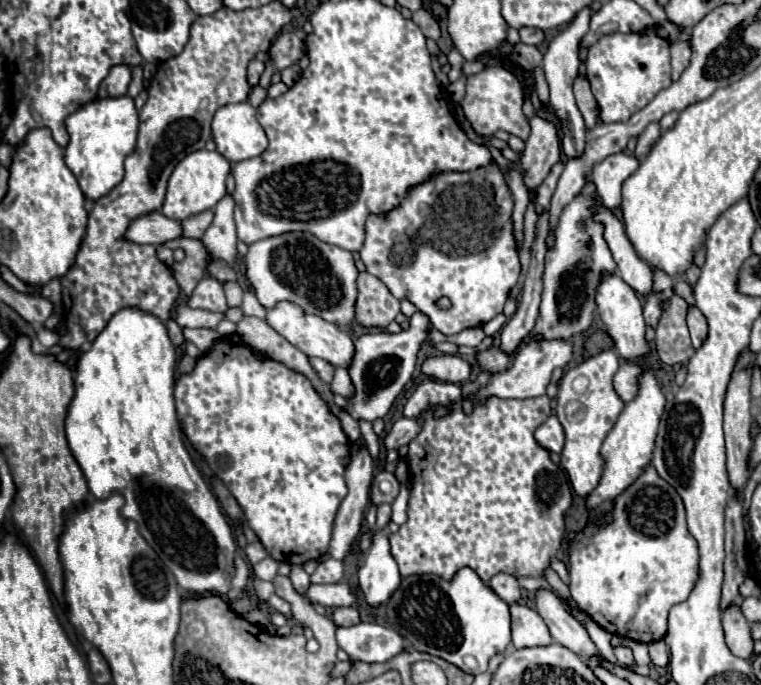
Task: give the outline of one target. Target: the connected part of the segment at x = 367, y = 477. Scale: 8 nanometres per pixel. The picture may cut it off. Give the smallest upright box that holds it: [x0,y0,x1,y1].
[331,443,373,561]

